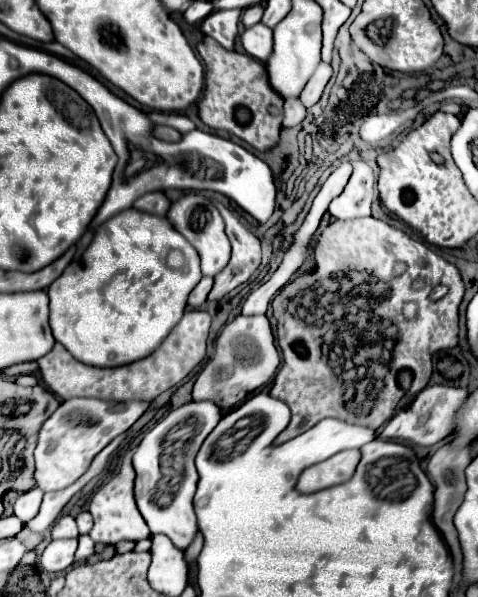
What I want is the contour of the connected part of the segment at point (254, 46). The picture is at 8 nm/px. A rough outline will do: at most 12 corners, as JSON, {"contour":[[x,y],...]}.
{"contour":[[259,22],[243,32],[241,44],[251,58],[267,62],[273,30]]}

